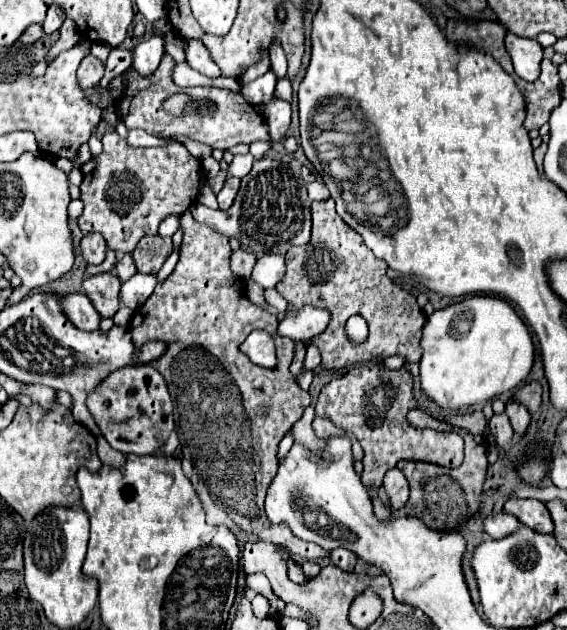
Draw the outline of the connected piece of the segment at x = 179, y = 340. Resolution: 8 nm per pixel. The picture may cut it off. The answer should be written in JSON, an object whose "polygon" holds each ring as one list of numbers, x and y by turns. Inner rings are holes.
{"polygon":[[189,211,181,217,181,229,185,235,183,235,179,263,175,265,173,273,165,281,157,283,153,295,135,311,129,323,133,341,139,347,151,339,163,339,169,345,167,353,151,365,167,381,169,395,175,405,175,417,177,417,175,431,181,443,191,451,193,469,197,469,199,481,207,485,211,499,219,507,225,507,227,511,233,511,253,521,255,535,261,541,271,541,273,545,285,547,293,555,299,555,309,561,329,559,329,553,325,549,321,549,315,543,297,541,295,535,287,529,287,525,273,525,271,521,267,521,263,513,267,485,275,477,275,469,277,469,277,445,285,437,285,433,293,427,293,423,301,419,303,411,311,405,311,395,301,387,297,387,297,383,289,373,295,343,277,335,277,325,279,325,277,315,271,315,269,311,253,305,247,299,245,283,239,277,235,277,229,269,229,257,231,257,229,239,207,225,199,225,189,215],[253,329,267,329,273,335,277,345,275,369,259,367,251,363,245,353,239,351,239,345,247,339,247,335]]}

